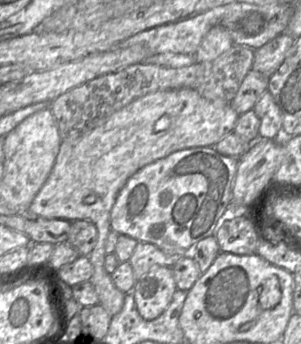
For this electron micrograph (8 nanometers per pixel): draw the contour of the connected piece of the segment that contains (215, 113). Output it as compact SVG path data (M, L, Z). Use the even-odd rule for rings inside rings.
M194 89L164 90L135 99L76 140L62 140L53 169L31 203L29 210L46 219L65 219L70 222L88 220L96 225L97 243L89 255L93 266L90 281L98 294L99 304L111 316L121 311L125 297L125 293L114 285L104 265L105 244L111 231L110 214L119 191L127 180L141 168L167 157L173 152L193 147L214 147L221 139L234 131L239 116L230 104L215 104Z

